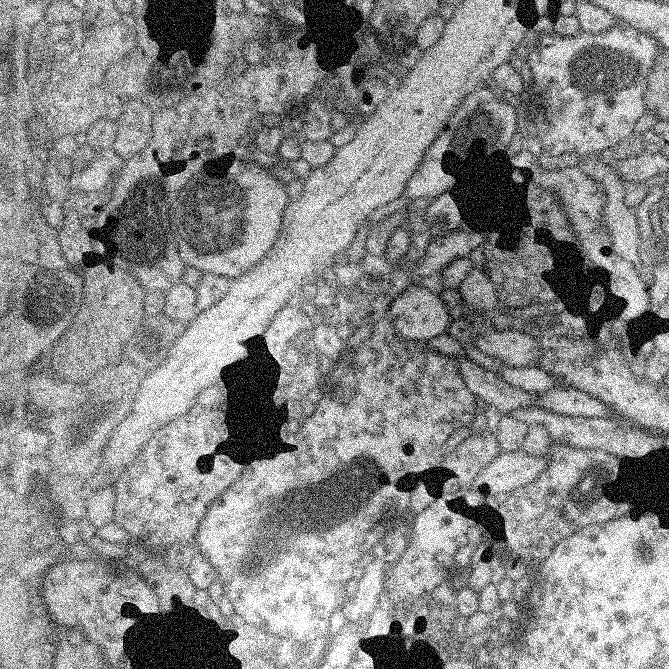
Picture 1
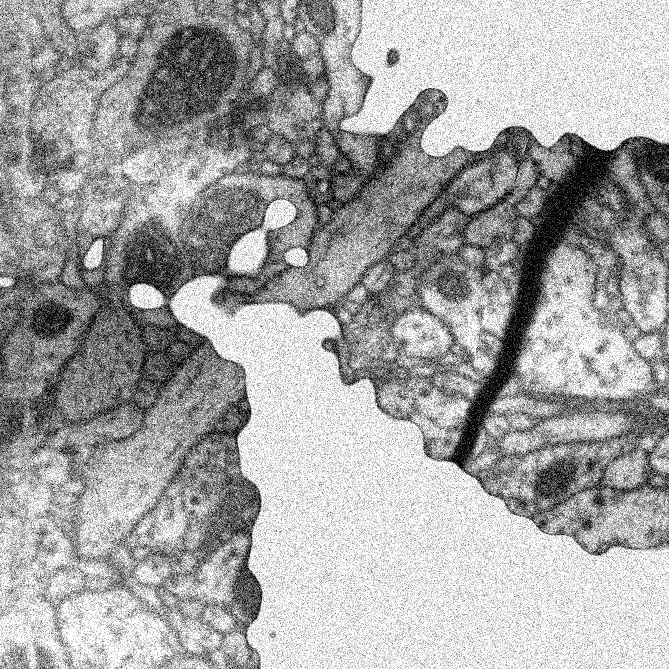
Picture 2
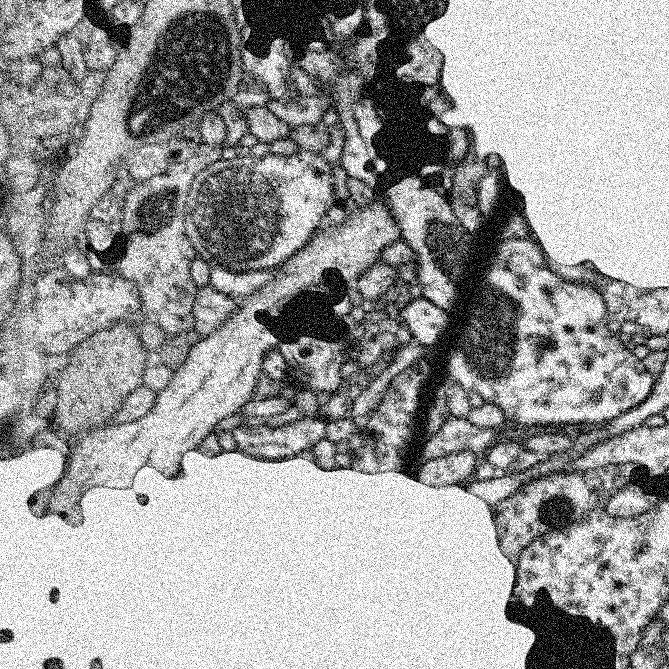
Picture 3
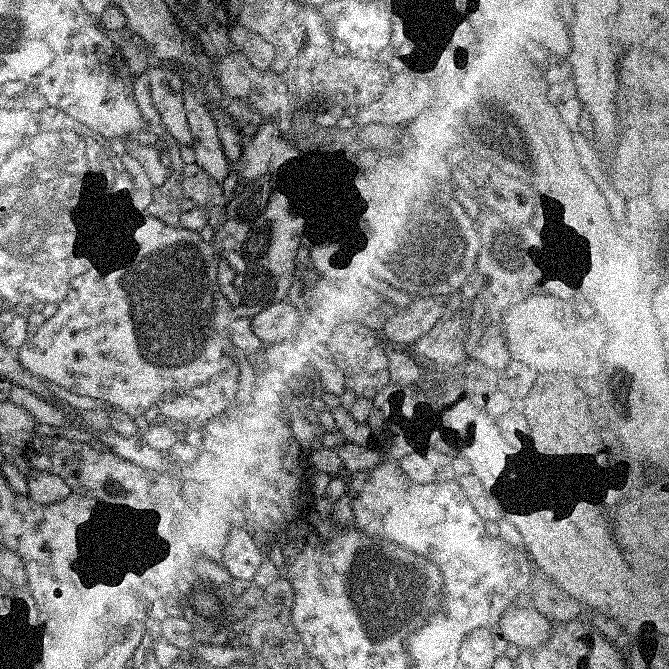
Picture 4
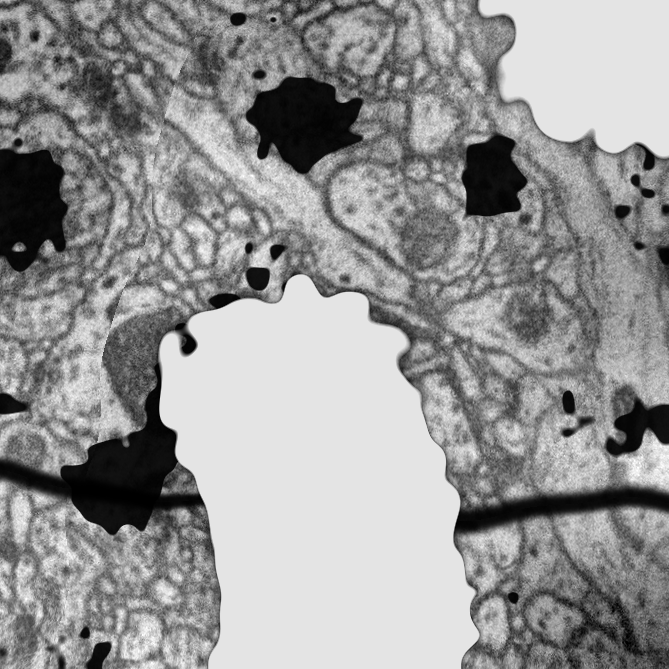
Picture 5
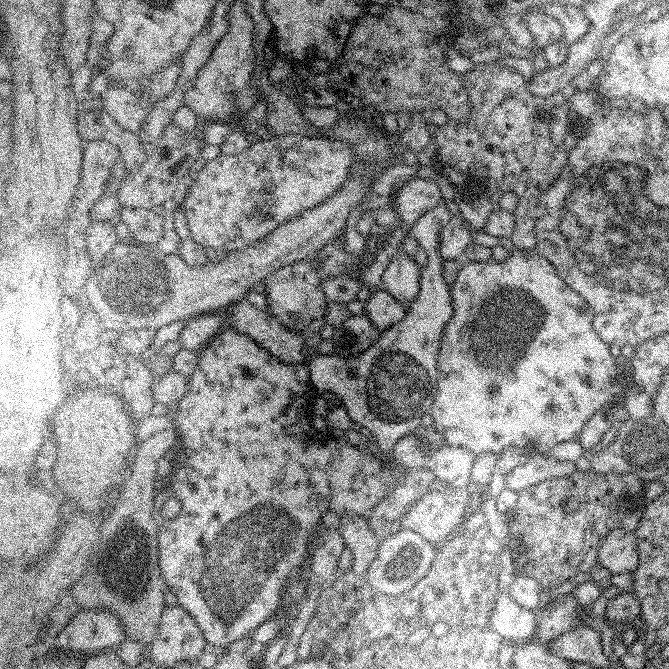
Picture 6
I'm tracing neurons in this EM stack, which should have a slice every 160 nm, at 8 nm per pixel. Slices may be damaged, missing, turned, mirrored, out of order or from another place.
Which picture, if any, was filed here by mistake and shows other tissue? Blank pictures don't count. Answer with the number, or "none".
none

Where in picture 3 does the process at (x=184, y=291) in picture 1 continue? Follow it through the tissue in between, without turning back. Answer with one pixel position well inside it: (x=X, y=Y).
(x=214, y=309)

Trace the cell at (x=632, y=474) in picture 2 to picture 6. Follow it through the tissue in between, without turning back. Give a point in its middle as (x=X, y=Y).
(x=619, y=553)

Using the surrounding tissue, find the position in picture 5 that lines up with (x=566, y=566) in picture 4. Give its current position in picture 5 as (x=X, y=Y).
(x=575, y=527)

